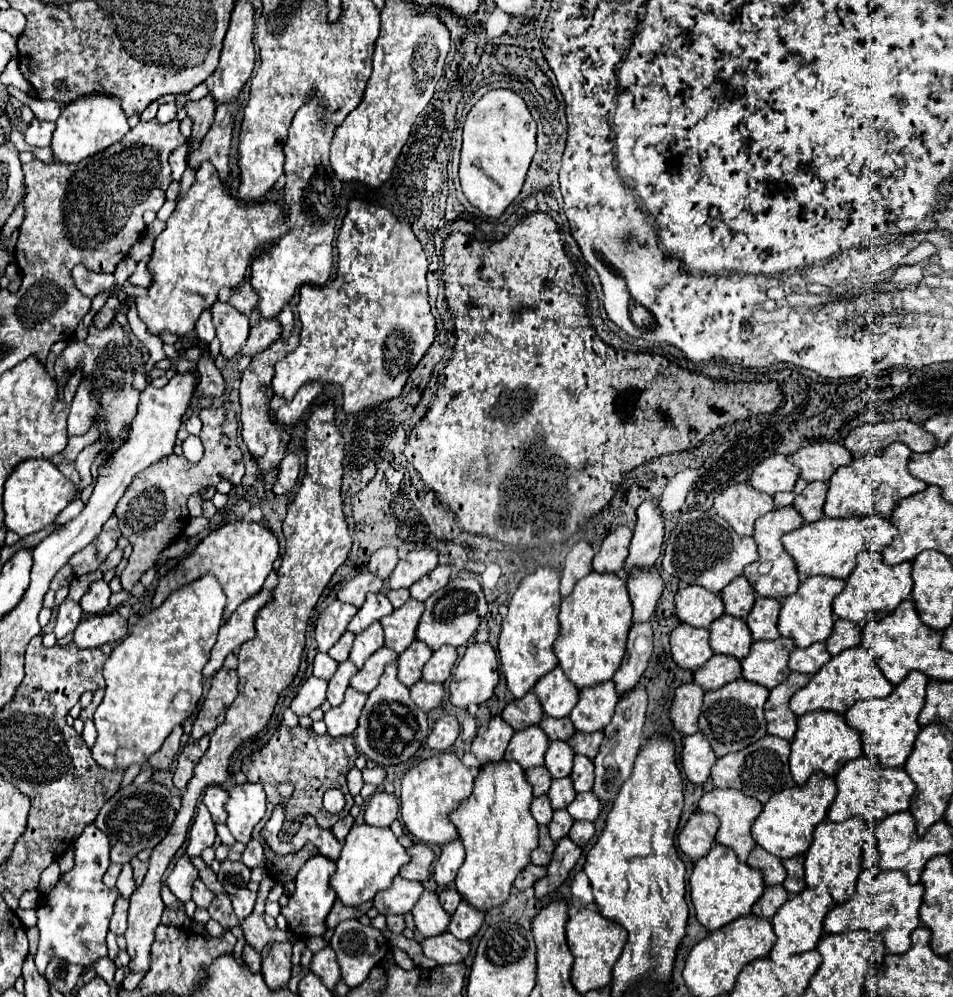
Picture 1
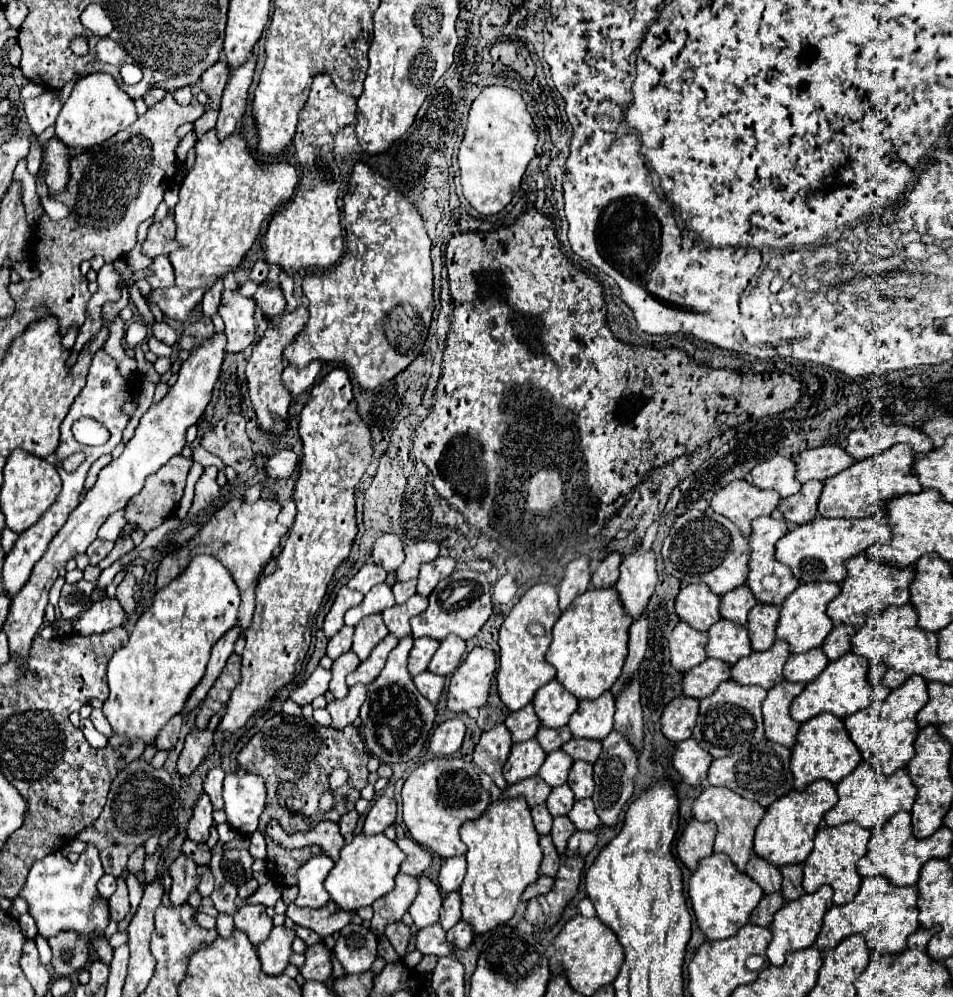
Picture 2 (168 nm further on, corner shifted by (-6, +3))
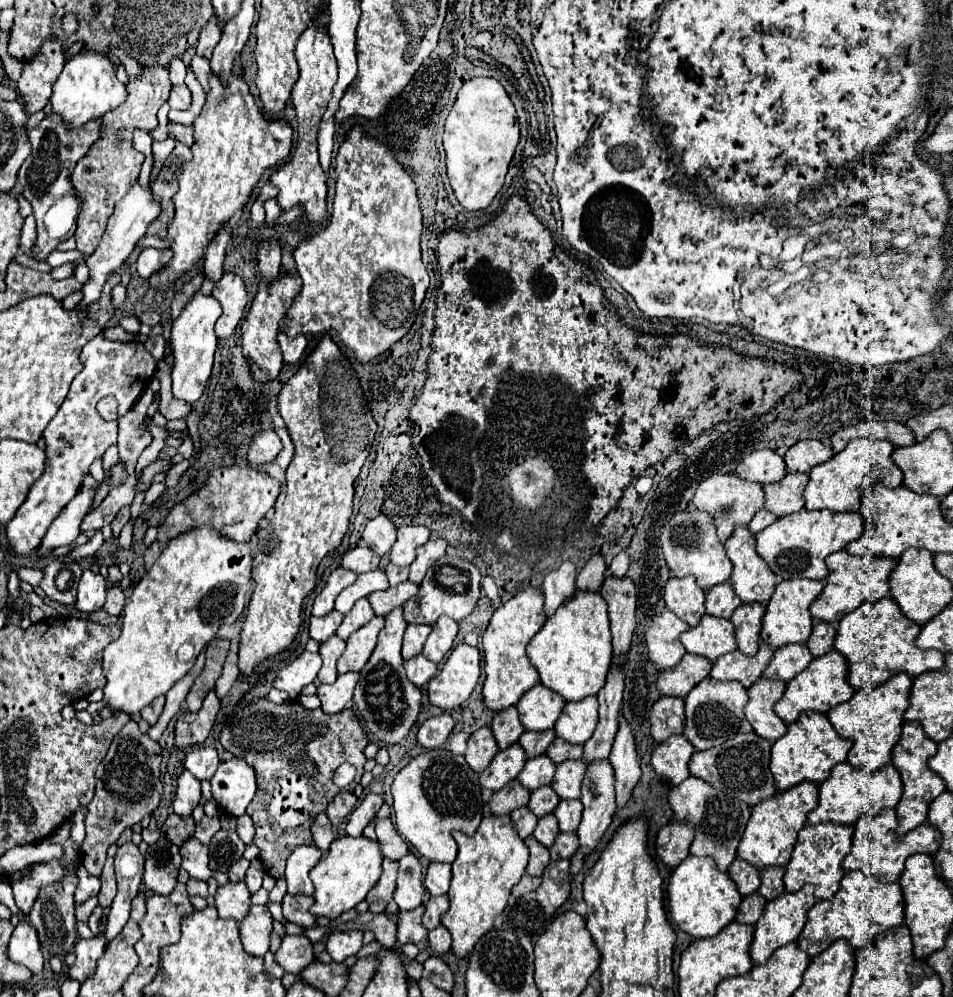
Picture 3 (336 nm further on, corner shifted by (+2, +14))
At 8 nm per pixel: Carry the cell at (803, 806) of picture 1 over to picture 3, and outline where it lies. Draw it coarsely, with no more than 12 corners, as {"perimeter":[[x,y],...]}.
{"perimeter":[[801,782],[753,806],[737,858],[787,866],[817,808]]}

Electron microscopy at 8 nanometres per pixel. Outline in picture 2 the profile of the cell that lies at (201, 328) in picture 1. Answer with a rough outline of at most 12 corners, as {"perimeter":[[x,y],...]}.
{"perimeter":[[223,281],[211,287],[201,303],[203,315],[211,319],[217,313]]}

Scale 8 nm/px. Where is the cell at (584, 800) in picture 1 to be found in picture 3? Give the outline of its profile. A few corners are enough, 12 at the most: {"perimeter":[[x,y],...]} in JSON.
{"perimeter":[[561,800],[553,812],[559,830],[575,832],[581,800]]}

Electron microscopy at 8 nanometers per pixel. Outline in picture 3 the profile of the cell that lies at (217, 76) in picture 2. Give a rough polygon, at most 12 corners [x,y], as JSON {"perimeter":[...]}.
{"perimeter":[[213,14],[209,26],[201,30],[197,54],[211,58],[221,38],[221,22]]}

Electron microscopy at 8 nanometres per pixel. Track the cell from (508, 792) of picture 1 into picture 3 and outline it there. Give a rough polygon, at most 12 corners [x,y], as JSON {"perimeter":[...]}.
{"perimeter":[[509,816],[455,832],[451,952],[467,958],[507,906],[529,850]]}

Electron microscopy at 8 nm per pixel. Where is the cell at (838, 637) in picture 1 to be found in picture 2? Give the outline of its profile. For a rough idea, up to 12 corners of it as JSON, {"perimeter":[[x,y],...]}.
{"perimeter":[[851,625],[833,627],[823,643],[829,661],[851,651]]}

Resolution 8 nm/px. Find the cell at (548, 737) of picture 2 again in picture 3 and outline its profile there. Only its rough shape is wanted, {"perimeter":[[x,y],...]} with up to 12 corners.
{"perimeter":[[553,730],[523,732],[519,746],[527,758],[545,754]]}

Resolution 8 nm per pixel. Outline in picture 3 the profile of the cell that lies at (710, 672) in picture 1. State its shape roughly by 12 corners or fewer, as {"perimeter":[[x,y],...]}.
{"perimeter":[[685,654],[657,678],[661,696],[685,698],[713,662]]}

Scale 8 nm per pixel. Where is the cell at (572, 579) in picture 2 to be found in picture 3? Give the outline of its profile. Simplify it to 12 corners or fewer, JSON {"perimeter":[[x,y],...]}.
{"perimeter":[[563,562],[545,576],[543,610],[555,610],[575,594],[577,570]]}

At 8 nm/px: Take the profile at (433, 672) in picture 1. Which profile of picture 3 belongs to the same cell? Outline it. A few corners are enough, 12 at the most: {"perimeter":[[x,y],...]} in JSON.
{"perimeter":[[441,616],[423,646],[423,656],[439,664],[457,636],[457,622]]}

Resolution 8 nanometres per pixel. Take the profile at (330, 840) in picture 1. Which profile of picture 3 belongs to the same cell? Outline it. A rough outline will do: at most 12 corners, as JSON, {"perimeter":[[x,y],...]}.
{"perimeter":[[325,814],[311,826],[315,846],[325,854],[335,840]]}

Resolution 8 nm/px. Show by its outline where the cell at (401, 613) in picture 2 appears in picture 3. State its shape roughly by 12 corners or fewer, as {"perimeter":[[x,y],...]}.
{"perimeter":[[407,580],[369,594],[375,616],[385,616],[417,594],[419,586]]}

